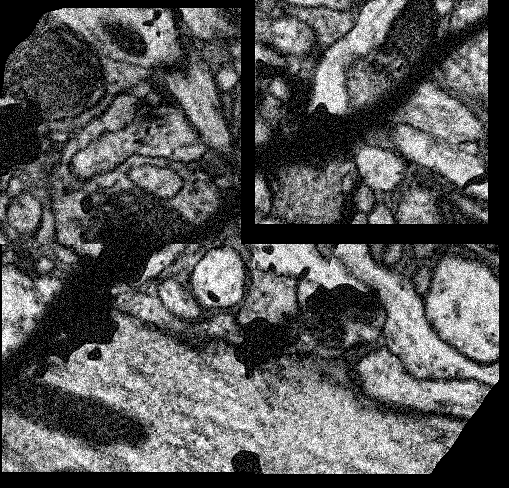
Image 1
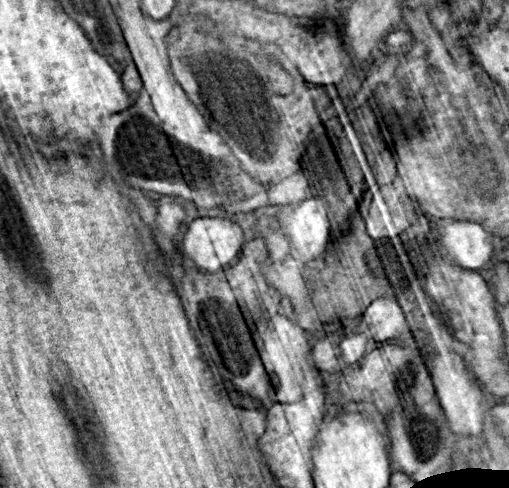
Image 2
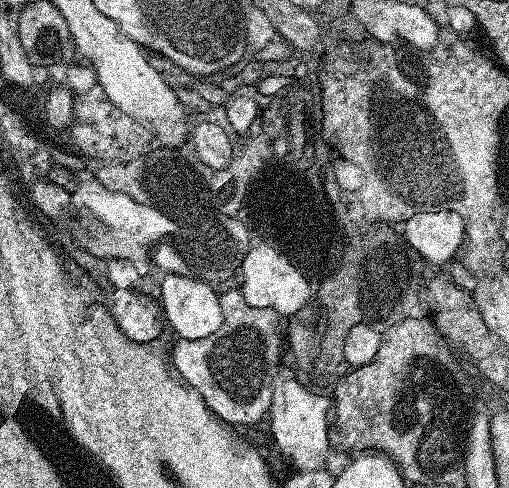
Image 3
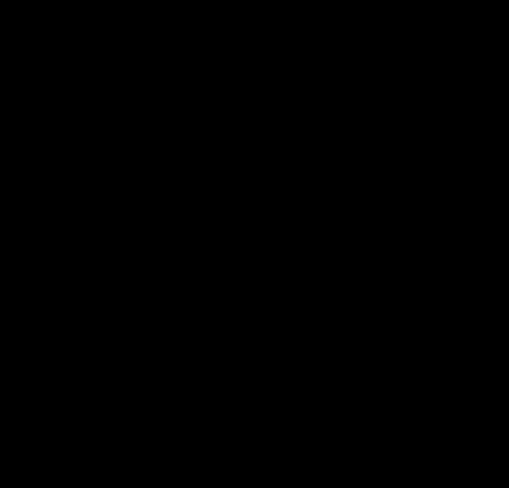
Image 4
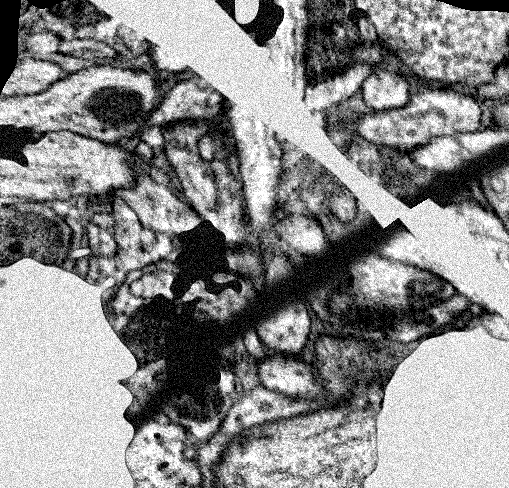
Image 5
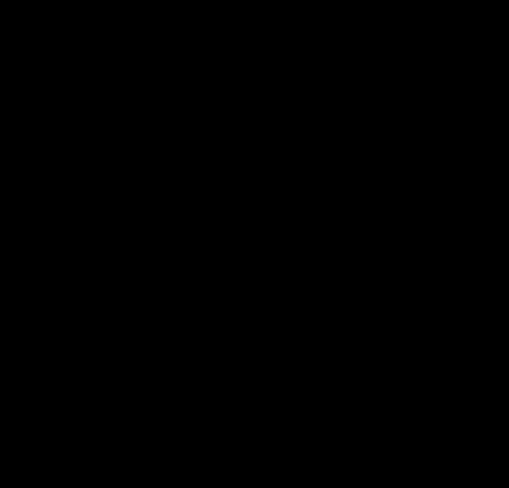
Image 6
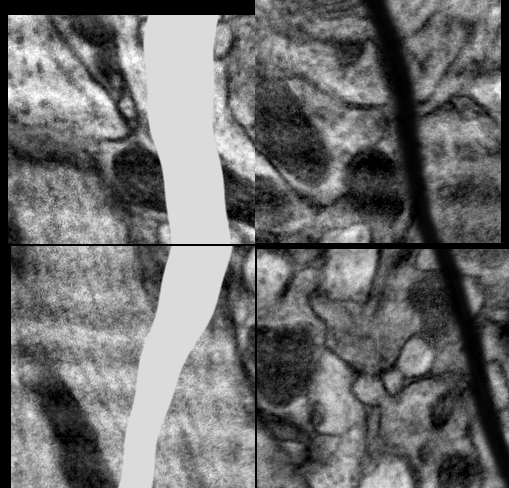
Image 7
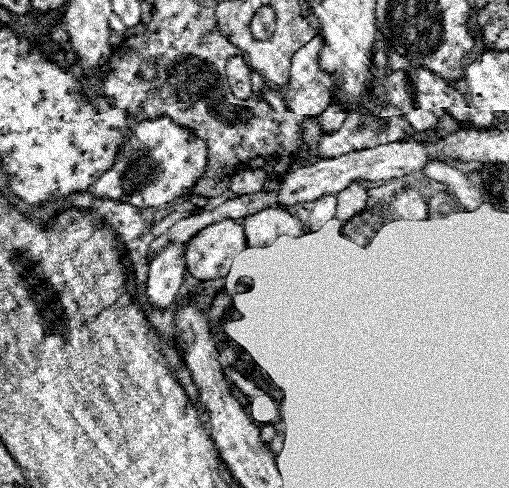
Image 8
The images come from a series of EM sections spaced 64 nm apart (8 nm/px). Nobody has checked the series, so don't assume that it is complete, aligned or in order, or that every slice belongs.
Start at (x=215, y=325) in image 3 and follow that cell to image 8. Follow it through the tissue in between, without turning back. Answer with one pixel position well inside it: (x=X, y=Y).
(x=221, y=248)

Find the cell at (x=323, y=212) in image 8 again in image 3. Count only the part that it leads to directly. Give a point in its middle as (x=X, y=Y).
(x=271, y=283)

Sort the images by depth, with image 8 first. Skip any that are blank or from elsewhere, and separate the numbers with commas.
8, 5, 1, 2, 7, 3

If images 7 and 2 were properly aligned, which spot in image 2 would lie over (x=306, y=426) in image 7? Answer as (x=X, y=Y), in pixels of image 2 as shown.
(x=263, y=396)

